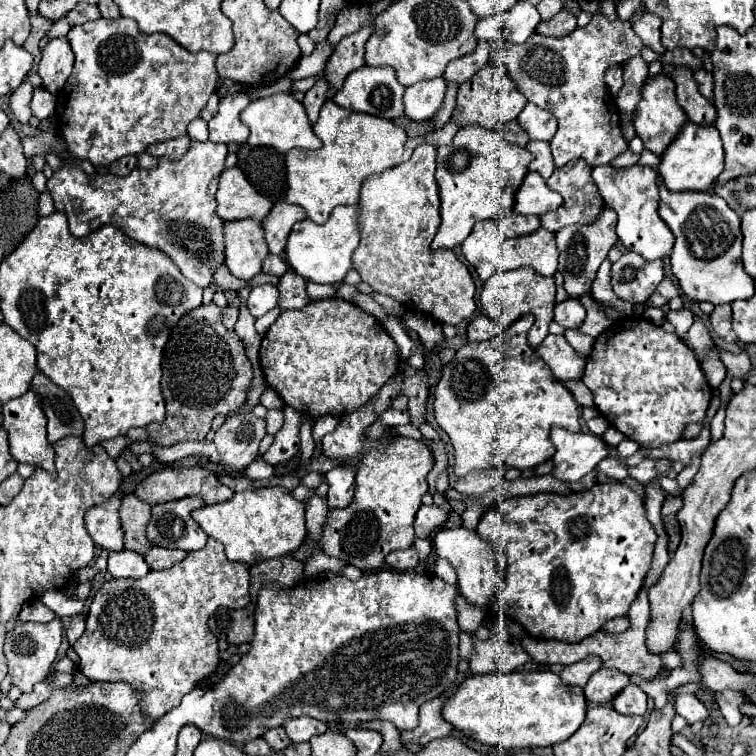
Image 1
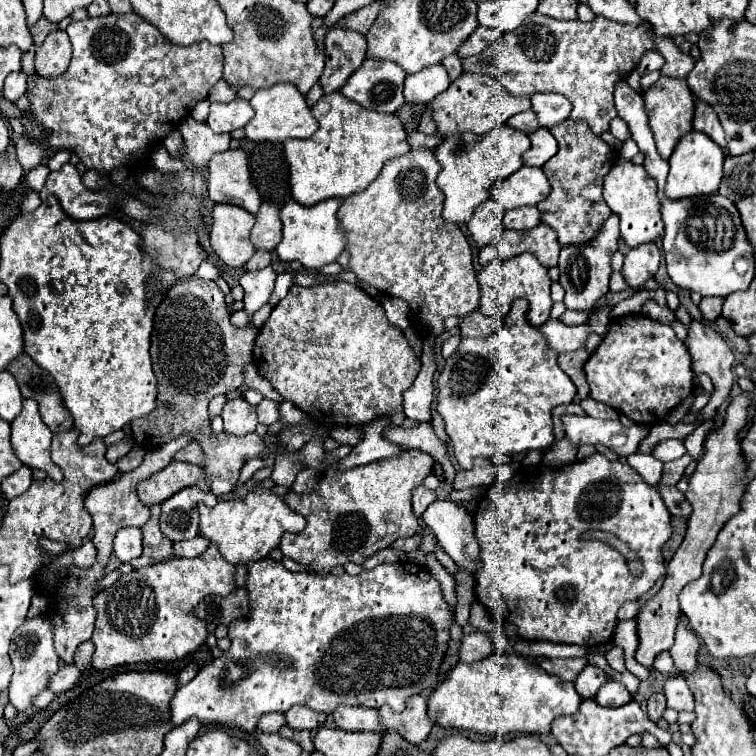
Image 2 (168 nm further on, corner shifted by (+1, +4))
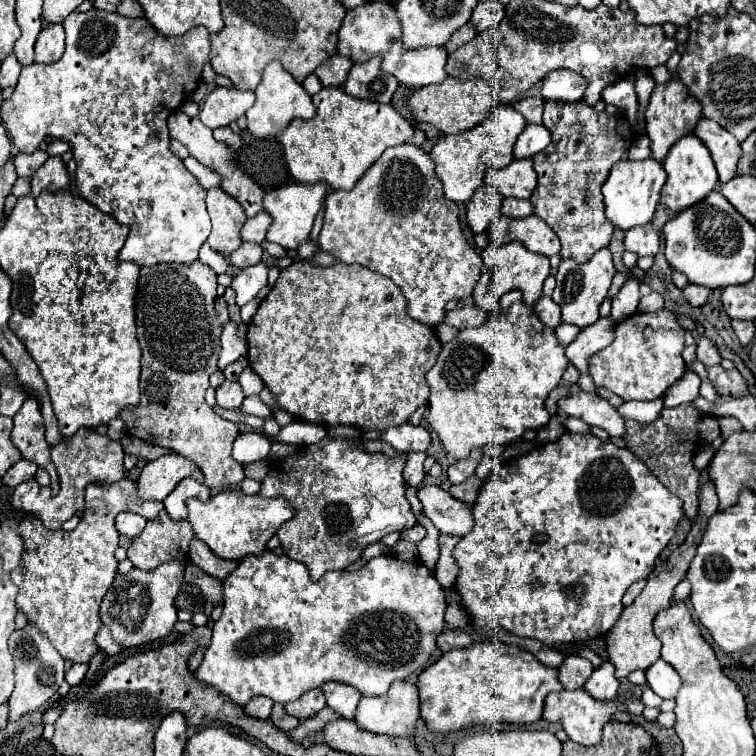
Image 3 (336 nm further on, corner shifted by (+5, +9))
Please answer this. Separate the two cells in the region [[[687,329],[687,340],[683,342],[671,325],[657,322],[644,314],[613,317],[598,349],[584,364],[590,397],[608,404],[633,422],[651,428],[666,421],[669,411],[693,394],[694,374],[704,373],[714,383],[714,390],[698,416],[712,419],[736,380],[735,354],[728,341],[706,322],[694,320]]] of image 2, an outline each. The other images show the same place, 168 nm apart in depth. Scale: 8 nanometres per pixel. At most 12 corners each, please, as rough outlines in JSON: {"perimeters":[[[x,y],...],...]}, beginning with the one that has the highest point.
{"perimeters":[[[613,317],[591,398],[649,428],[695,389],[671,325]],[[694,320],[685,345],[692,370],[714,383],[698,413],[709,420],[736,380],[735,354],[706,322]]]}

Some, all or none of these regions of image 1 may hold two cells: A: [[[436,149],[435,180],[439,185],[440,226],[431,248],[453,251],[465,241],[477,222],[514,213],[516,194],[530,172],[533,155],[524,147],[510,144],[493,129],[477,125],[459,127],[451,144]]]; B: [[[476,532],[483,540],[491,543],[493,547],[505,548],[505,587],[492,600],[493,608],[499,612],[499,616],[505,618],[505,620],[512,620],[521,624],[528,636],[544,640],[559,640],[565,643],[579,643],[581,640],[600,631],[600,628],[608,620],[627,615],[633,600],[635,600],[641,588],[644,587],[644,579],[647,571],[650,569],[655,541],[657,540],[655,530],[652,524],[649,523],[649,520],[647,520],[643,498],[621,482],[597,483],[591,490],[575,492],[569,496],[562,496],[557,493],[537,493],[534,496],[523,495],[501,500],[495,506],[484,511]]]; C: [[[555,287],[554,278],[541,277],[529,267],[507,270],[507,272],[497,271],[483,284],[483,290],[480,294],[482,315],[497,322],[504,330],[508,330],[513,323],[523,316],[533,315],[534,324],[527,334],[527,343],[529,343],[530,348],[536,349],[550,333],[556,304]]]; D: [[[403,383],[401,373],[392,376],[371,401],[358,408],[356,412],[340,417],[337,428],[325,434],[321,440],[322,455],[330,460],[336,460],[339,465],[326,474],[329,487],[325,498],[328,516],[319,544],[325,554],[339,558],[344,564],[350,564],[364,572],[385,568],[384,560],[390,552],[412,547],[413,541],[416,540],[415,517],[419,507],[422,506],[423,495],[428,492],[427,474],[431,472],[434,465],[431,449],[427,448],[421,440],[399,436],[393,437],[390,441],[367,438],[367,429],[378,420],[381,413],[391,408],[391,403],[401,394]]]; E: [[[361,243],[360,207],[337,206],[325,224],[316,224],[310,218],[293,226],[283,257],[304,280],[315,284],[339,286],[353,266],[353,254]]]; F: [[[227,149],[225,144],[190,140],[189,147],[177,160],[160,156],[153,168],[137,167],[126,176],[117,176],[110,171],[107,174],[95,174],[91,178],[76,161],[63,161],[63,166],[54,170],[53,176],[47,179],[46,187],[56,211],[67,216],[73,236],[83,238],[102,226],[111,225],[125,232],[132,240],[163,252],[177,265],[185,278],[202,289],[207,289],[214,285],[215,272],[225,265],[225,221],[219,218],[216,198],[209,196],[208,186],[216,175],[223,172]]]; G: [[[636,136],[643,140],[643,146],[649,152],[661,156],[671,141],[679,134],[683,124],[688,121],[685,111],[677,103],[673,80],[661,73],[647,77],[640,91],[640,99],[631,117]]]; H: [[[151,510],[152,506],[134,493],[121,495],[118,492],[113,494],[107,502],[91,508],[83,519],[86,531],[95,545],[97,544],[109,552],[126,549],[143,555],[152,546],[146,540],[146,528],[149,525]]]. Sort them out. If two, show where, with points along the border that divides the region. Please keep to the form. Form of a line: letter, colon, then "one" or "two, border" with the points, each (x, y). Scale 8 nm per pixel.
A: one
B: one
C: one
D: two, border (339, 464), (350, 466), (353, 469), (354, 494), (347, 507), (328, 511)
E: one
F: one
G: one
H: two, border (122, 495), (118, 509), (118, 518), (124, 548)

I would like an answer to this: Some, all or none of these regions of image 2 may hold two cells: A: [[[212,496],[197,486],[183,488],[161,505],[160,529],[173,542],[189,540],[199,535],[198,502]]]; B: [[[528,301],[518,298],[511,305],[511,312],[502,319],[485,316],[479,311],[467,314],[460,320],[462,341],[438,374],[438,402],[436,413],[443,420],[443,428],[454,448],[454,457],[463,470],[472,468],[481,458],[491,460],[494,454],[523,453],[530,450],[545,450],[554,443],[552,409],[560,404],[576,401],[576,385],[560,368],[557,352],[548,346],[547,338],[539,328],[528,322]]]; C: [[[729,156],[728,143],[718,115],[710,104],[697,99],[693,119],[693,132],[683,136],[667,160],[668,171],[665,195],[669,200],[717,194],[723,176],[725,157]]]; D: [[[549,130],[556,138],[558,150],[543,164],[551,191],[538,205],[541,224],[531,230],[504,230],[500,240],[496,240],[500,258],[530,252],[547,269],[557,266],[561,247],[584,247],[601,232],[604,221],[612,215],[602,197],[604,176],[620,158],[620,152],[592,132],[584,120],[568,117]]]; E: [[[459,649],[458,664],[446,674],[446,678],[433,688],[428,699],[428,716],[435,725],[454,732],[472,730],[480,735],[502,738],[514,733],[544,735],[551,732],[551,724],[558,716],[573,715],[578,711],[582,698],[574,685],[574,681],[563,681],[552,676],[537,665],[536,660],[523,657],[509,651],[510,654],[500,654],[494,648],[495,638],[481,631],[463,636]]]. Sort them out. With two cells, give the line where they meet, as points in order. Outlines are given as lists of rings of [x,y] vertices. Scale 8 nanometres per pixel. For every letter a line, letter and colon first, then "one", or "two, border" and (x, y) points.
A: one
B: two, border (501, 320), (494, 331), (483, 337), (469, 336), (462, 338)
C: two, border (693, 131), (699, 131), (707, 135), (719, 146), (725, 156)
D: two, border (541, 223), (545, 223), (555, 232), (557, 242), (561, 246)
E: two, border (496, 652), (477, 661), (459, 661)

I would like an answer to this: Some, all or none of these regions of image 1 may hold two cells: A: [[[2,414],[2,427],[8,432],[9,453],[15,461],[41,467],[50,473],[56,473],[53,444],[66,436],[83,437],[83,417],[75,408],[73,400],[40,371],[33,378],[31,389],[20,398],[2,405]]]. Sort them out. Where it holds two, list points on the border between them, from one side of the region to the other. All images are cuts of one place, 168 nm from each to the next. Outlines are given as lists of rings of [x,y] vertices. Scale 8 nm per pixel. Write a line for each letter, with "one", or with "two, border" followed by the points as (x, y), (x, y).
A: two, border (31, 389), (36, 392), (40, 408), (47, 420), (45, 426), (46, 438), (52, 445)

